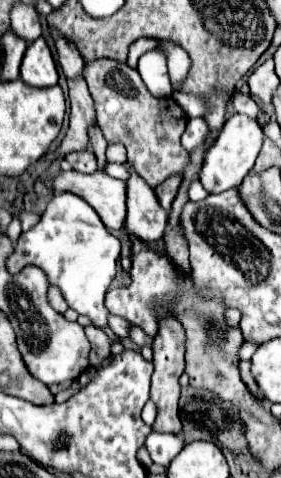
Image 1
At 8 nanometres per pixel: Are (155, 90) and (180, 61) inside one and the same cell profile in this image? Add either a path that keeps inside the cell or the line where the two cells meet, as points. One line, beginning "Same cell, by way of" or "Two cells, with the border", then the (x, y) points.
Two cells, with the border (156, 48), (162, 50), (162, 52), (165, 53), (167, 67), (169, 70), (169, 77), (171, 80), (171, 85), (173, 86), (173, 91)

